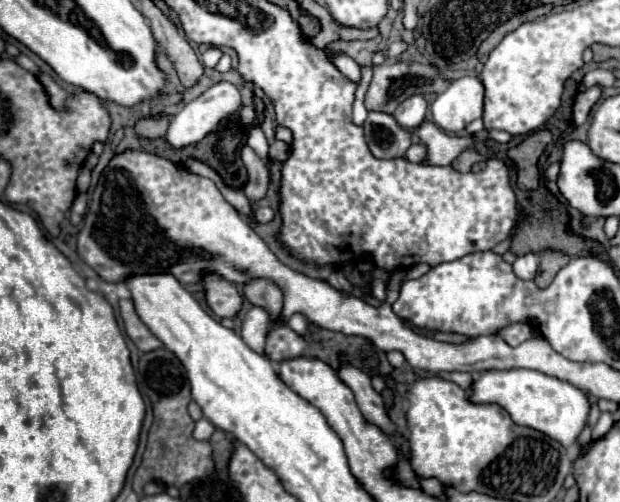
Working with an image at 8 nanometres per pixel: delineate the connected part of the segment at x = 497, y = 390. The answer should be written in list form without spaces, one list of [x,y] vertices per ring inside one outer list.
[[[532,369],[484,371],[472,381],[468,395],[474,399],[474,403],[496,403],[504,407],[514,423],[542,431],[544,435],[560,441],[564,447],[576,443],[590,411],[590,403],[582,389]]]

